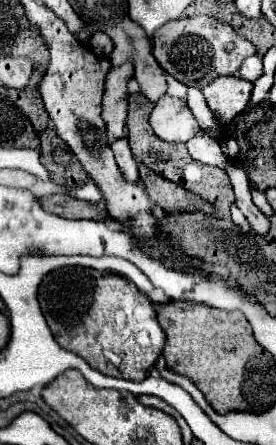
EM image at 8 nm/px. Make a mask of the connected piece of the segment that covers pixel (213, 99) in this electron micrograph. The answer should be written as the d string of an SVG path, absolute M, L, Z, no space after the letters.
M219 76L203 88L203 96L219 122L227 124L249 104L251 90L253 82L239 76Z

